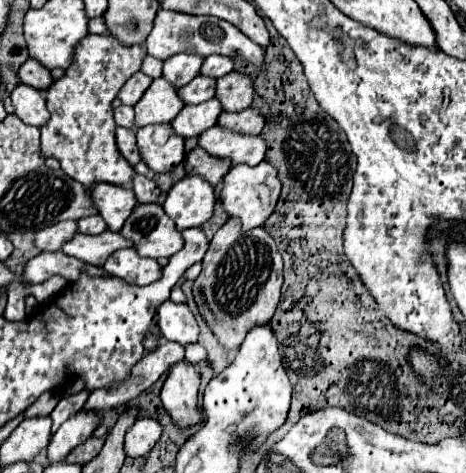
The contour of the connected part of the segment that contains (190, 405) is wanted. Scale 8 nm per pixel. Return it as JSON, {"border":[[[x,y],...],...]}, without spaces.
{"border":[[[180,361],[170,367],[160,399],[174,425],[180,429],[202,423],[202,413],[198,411],[198,387],[200,375],[196,373],[194,365]]]}

